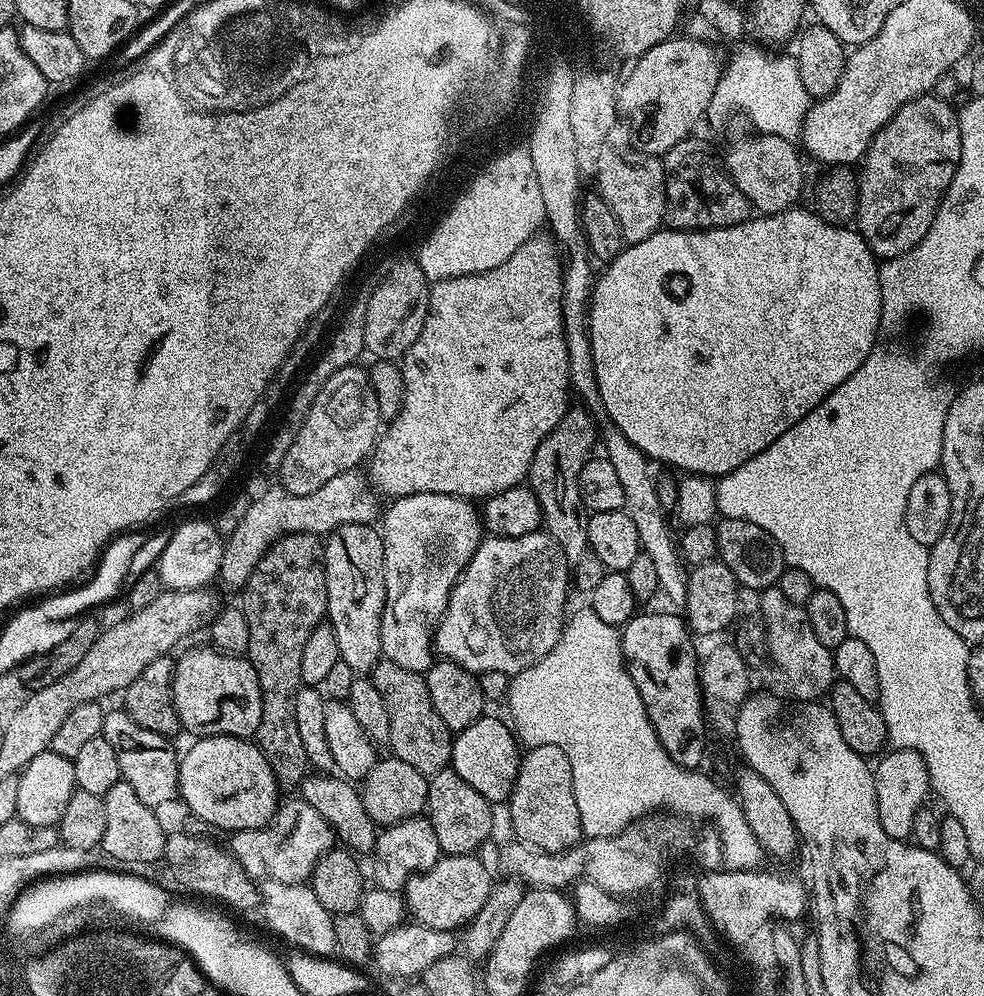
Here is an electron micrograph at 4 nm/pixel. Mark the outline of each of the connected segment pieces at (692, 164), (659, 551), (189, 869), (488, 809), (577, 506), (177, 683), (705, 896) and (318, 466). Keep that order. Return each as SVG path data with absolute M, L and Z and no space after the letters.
M690 135L663 153L667 223L671 227L685 230L743 224L753 215L754 206L748 201L746 194L738 190L727 171L718 164L716 168L715 162L711 160L711 146L706 141L699 140L698 136Z
M611 424L607 425L606 428L607 429L605 430L605 432L604 432L604 429L602 432L602 448L603 448L603 444L604 444L604 448L606 450L606 452L604 452L604 456L605 456L605 459L608 459L609 462L611 462L611 466L614 468L615 471L617 471L618 479L621 480L622 490L625 491L624 510L625 510L625 512L627 512L628 517L631 518L631 521L634 522L634 526L637 527L641 551L643 552L643 555L648 556L650 558L651 562L653 563L654 570L657 571L658 580L659 580L659 584L660 584L659 591L662 593L662 596L663 596L663 592L664 592L665 598L668 599L670 603L672 603L672 604L669 604L671 611L673 611L677 614L683 613L684 607L686 606L686 590L688 589L686 570L685 570L682 558L679 554L679 551L677 550L674 538L673 538L673 536L672 536L672 538L670 536L670 532L668 530L668 524L666 522L666 518L667 518L666 511L664 510L663 506L660 504L660 500L659 500L657 483L655 482L655 479L652 480L652 476L651 476L650 470L648 468L648 467L650 467L650 462L649 462L647 456L644 454L644 452L638 450L638 448L636 446L634 446L634 444L632 442L630 442L630 440L628 438L626 438L626 436L624 434L622 434L622 432L619 429L617 429L616 427L614 427Z
M211 839L172 840L172 848L164 848L166 860L172 863L176 871L176 880L188 892L197 892L200 896L209 896L212 900L221 900L232 908L253 908L260 903L260 889L257 881L246 874L227 847L219 848L211 844Z
M451 768L438 770L428 782L428 806L426 818L434 826L441 853L446 856L471 856L484 844L492 832L493 805L470 782L465 782Z
M572 406L564 416L542 438L538 450L534 450L532 465L526 477L532 493L538 498L540 509L544 511L543 531L554 538L568 555L569 561L575 562L582 554L589 551L588 547L588 516L580 491L578 490L578 474L582 474L582 466L593 459L592 447L598 444L597 421L584 406Z
M215 647L208 648L192 648L185 654L181 660L175 661L172 670L172 705L176 711L176 717L180 719L181 729L189 728L192 732L197 732L197 737L205 736L238 736L241 738L255 737L258 730L258 722L262 722L262 690L258 686L258 674L254 674L254 666L243 655L229 655L226 652L219 651Z
M720 868L710 870L696 884L696 891L703 904L703 908L707 913L712 925L730 944L736 940L746 940L750 934L756 932L756 928L766 920L768 914L773 914L775 919L784 918L786 922L794 922L790 920L800 919L807 906L810 906L810 894L807 885L804 885L792 876L778 874L776 872L756 872L760 871L751 869L729 869Z
M356 364L346 366L342 370L338 370L338 374L334 374L334 378L330 378L330 382L326 382L326 386L322 386L322 390L318 390L318 398L314 398L314 402L310 406L310 414L306 418L302 430L298 430L298 434L294 438L294 446L290 446L290 450L286 450L286 458L278 470L279 483L286 490L290 490L290 494L314 494L314 490L326 486L326 482L330 482L330 478L343 472L359 469L375 449L381 432L382 417L378 410L378 398L372 389L369 373L365 369L363 372Z

